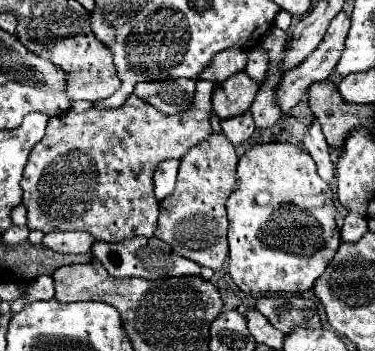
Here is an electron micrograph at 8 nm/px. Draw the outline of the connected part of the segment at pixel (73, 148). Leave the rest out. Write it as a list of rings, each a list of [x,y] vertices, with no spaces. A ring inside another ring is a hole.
[[[197,80],[193,104],[175,116],[165,116],[137,96],[129,96],[121,108],[87,112],[65,112],[49,120],[47,134],[29,154],[23,170],[23,204],[27,208],[27,228],[41,232],[81,230],[103,242],[121,242],[133,236],[153,236],[159,220],[159,202],[153,194],[153,174],[163,160],[181,158],[185,152],[211,134],[211,94],[213,82]]]

